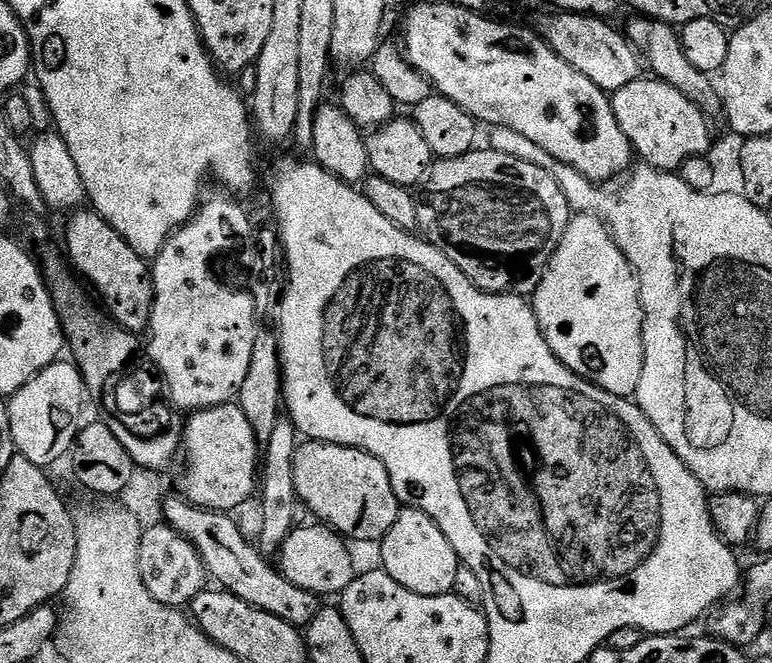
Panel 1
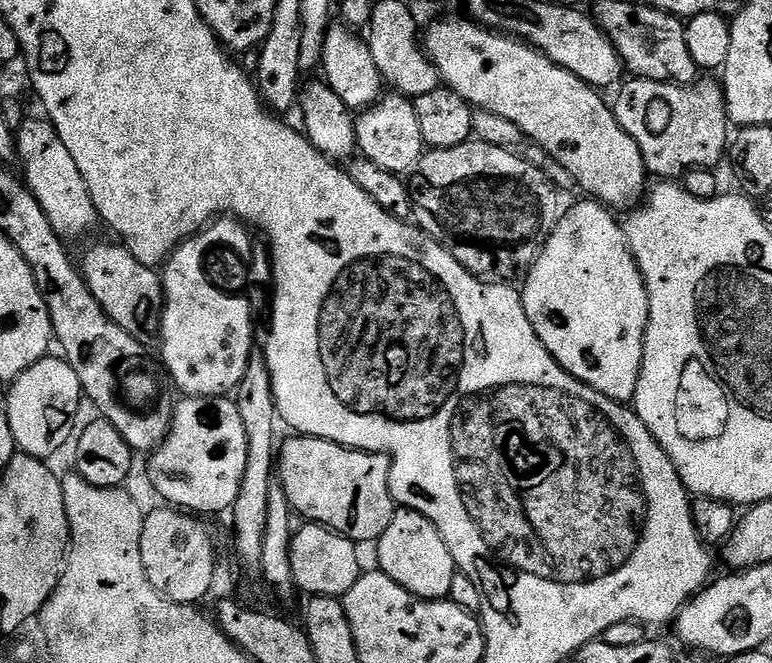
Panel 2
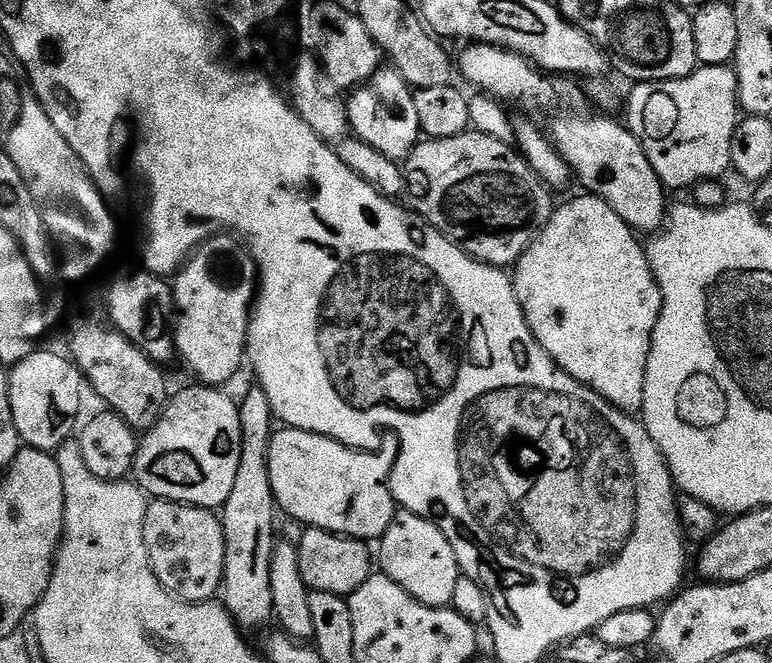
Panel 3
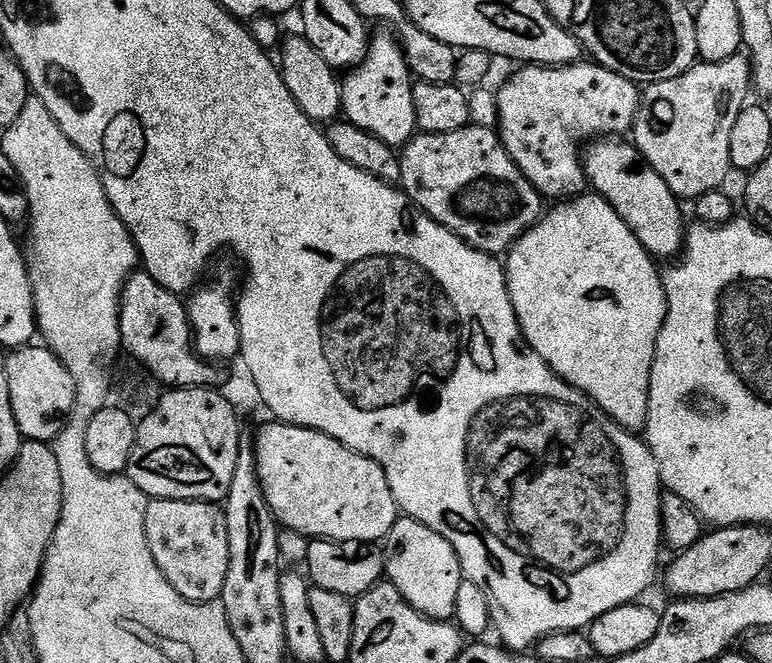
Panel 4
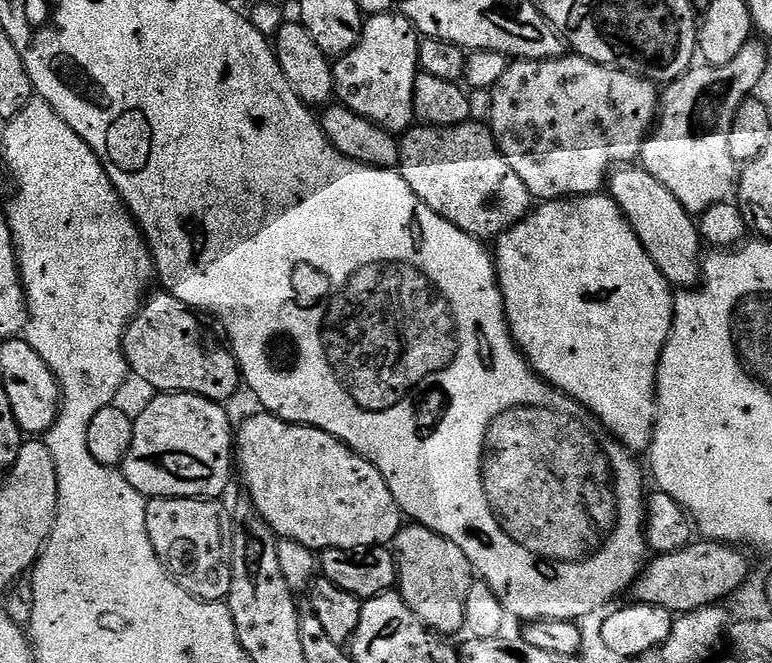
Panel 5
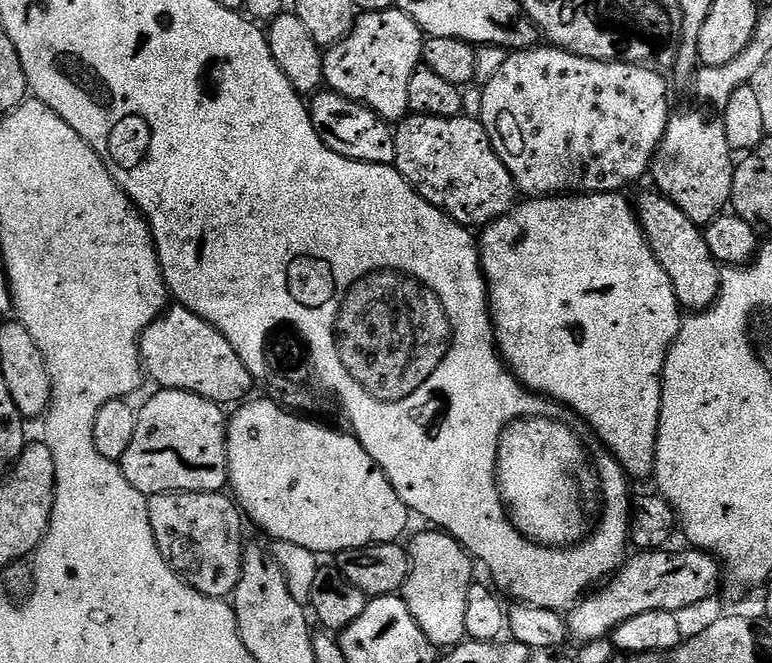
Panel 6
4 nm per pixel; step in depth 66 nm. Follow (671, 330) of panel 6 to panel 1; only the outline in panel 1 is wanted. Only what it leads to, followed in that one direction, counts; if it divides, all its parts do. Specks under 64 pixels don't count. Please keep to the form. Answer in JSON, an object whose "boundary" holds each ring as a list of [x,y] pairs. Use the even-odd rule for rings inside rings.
{"boundary":[[[576,214],[569,219],[562,242],[554,250],[547,268],[541,274],[540,284],[535,292],[532,293],[530,303],[536,315],[538,326],[546,338],[550,350],[574,375],[580,376],[584,380],[589,380],[594,386],[598,386],[615,396],[635,397],[638,390],[638,382],[642,378],[642,366],[644,365],[644,311],[640,305],[640,282],[636,273],[632,270],[632,263],[622,254],[622,250],[614,242],[612,233],[604,225],[604,221],[591,214]]]}

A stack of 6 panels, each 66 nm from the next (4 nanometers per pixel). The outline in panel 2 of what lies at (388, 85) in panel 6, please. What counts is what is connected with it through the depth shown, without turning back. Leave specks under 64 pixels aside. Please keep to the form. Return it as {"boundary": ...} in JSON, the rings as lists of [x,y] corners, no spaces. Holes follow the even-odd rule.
{"boundary":[[[384,94],[372,105],[371,108],[363,109],[355,117],[356,122],[356,147],[359,155],[369,160],[374,166],[382,166],[382,170],[397,174],[411,173],[420,163],[426,151],[426,145],[422,138],[422,130],[418,127],[418,114],[416,105],[409,97],[399,94]]]}

